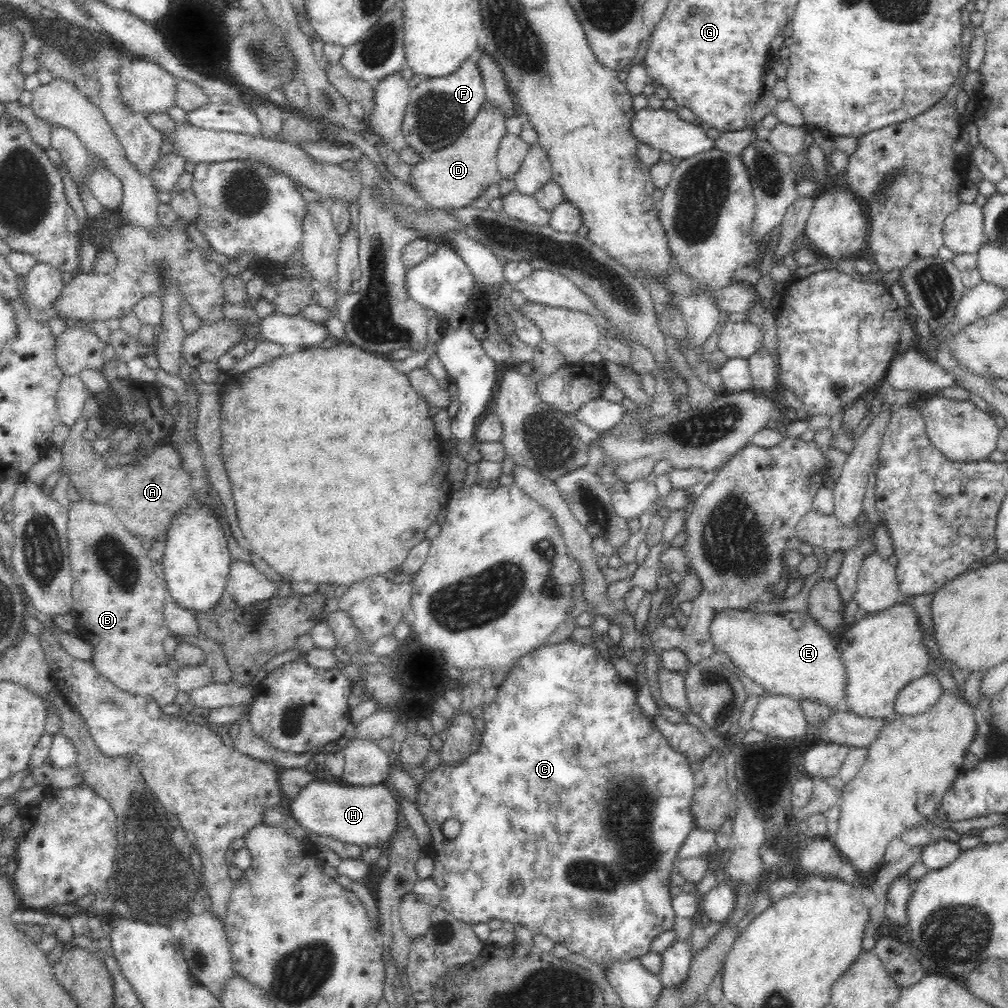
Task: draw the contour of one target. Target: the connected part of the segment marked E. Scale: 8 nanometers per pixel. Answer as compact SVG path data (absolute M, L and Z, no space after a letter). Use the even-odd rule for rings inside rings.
M727 609L716 614L708 631L716 652L726 653L733 664L763 686L766 693L788 695L797 701L810 699L827 706L831 712L844 710L848 673L837 640L808 613L755 614Z

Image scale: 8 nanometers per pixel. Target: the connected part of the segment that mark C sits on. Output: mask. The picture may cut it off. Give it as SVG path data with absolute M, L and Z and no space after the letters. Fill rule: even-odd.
M570 638L564 642L551 645L542 645L533 651L530 651L527 655L519 658L519 662L514 664L509 670L508 676L504 679L504 682L497 687L497 696L493 701L487 705L483 704L483 720L484 720L484 731L482 732L482 740L479 747L479 750L469 754L466 758L459 760L455 765L446 765L441 763L436 770L427 772L424 774L424 779L417 786L416 794L416 806L418 811L422 814L422 818L426 823L426 826L430 829L430 834L432 835L432 843L429 844L425 853L427 853L434 861L434 870L432 872L432 880L438 886L441 893L441 907L449 912L454 918L461 920L462 922L468 924L478 924L488 923L492 918L496 920L502 920L506 922L512 922L512 924L521 924L525 926L533 935L542 934L542 936L548 936L550 940L554 940L556 943L562 943L566 945L568 951L571 953L580 954L590 960L592 964L596 964L602 969L608 969L609 965L616 963L617 961L630 961L635 959L640 959L644 954L647 954L650 951L650 944L654 940L655 936L666 932L666 930L672 929L674 922L676 922L676 913L672 908L672 894L670 893L670 882L671 882L671 872L675 870L676 862L678 861L677 857L684 844L684 840L690 835L696 825L694 824L695 820L693 819L693 814L691 812L690 802L692 802L692 796L694 796L695 782L694 782L694 773L692 772L690 766L690 760L686 758L686 755L682 754L680 751L674 750L668 740L662 736L660 729L654 725L652 717L644 711L642 707L638 705L638 699L636 699L636 692L638 686L629 682L622 677L614 664L609 661L609 659L604 659L604 656L600 653L600 650L596 649L594 645L585 645L580 642L574 642ZM448 819L456 819L462 825L460 834L452 840L448 840L446 836L442 833L442 825Z

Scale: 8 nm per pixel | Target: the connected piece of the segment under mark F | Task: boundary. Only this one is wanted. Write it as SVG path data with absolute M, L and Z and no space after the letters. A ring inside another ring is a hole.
M468 57L448 76L418 77L411 85L401 130L408 146L427 159L431 152L447 147L460 138L467 126L476 118L487 98L484 83L475 57Z

